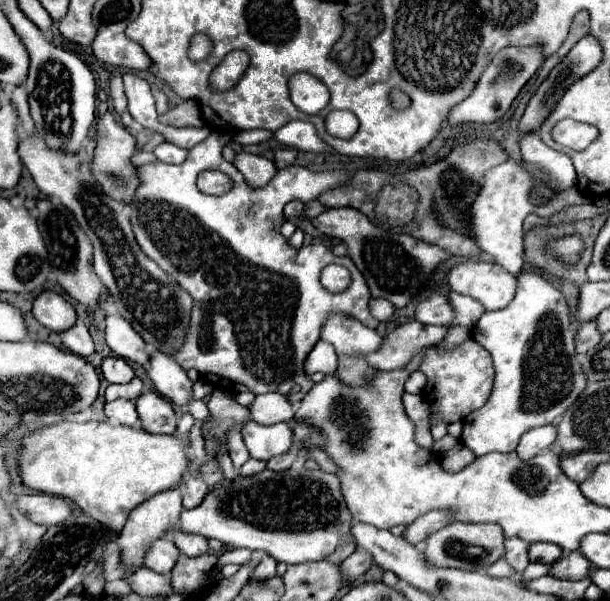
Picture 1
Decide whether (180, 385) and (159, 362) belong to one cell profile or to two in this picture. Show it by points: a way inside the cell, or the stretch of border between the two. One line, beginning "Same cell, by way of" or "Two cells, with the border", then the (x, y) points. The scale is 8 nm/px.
Same cell, by way of (172, 373)

